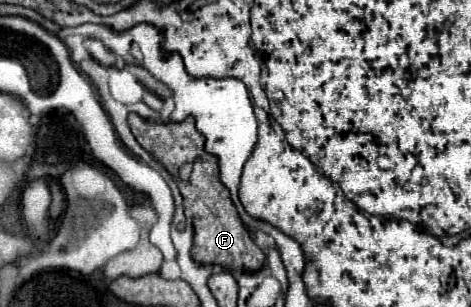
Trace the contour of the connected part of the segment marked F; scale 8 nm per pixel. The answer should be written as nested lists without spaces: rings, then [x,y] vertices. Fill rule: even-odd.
[[[129,115],[131,133],[137,137],[137,143],[151,153],[177,181],[183,195],[185,215],[193,217],[193,261],[201,265],[221,265],[227,271],[247,271],[257,273],[265,263],[265,253],[253,243],[249,231],[241,223],[235,205],[229,199],[229,189],[219,181],[217,157],[205,151],[205,137],[195,129],[195,119],[187,117],[181,123],[153,123],[145,121],[139,115]],[[189,163],[193,167],[187,181],[179,177],[179,169]]]

